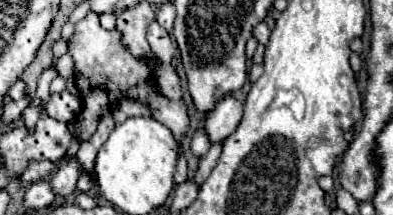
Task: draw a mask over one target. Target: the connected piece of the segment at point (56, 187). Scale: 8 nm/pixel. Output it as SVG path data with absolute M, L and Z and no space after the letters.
M75 158L61 160L59 170L49 178L49 184L51 184L53 194L71 196L75 192L75 184L77 184L77 178L79 176L81 176L81 166L77 164Z

